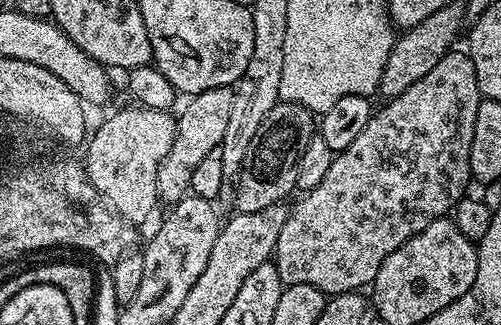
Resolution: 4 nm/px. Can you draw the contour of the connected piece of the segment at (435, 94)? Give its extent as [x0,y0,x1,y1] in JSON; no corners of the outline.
[271,50,482,297]

